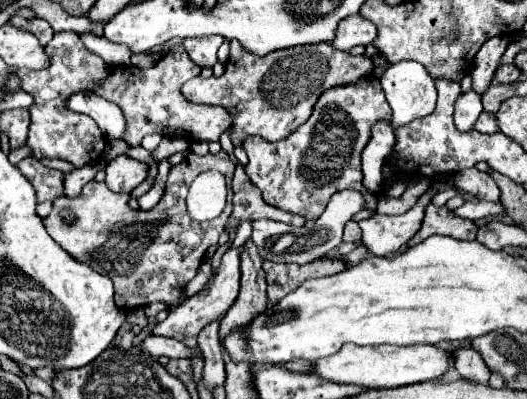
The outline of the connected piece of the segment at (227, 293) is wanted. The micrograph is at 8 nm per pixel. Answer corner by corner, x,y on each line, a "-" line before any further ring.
229,248
223,254
221,264
217,266
209,284
201,292
197,292
189,300
185,300
185,304
181,304
179,308
169,312
169,316
153,328
153,334
181,340
181,342
185,342
187,348
197,348
197,336
199,336
201,328
205,328
213,320
221,320
239,294
239,276
241,276
239,274
239,252
241,252
241,248

